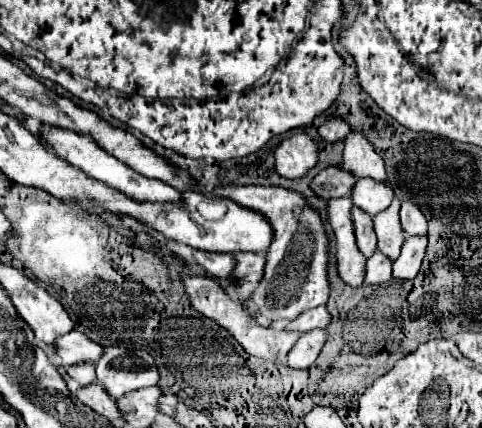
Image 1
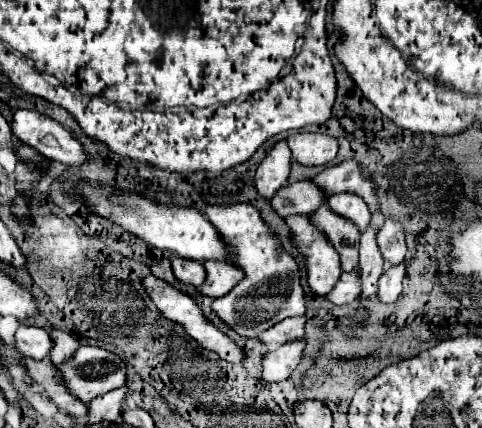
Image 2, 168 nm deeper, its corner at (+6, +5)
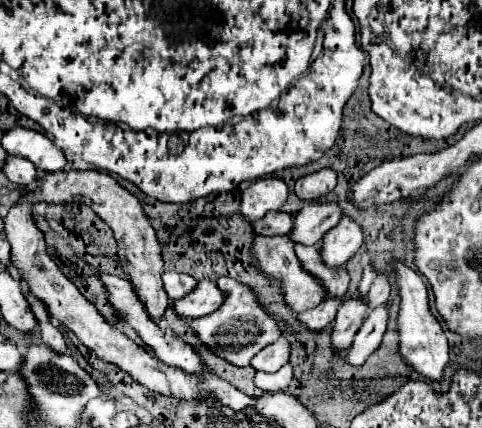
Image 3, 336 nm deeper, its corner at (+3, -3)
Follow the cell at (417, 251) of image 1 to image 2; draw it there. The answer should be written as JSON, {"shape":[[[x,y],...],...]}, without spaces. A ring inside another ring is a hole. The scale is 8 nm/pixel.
{"shape":[[[404,264],[400,266],[390,266],[382,278],[380,278],[380,288],[378,288],[378,300],[384,304],[392,304],[398,300],[400,292],[402,292],[402,278],[406,276],[406,268]]]}

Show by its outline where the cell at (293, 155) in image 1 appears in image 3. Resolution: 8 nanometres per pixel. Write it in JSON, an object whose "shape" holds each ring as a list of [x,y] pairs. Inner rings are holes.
{"shape":[[[261,178],[249,184],[241,194],[241,214],[247,220],[259,220],[269,210],[279,210],[287,200],[287,184],[283,178]]]}

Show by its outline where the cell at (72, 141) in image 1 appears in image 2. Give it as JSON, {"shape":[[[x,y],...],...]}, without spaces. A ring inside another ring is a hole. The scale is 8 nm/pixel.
{"shape":[[[18,110],[12,118],[12,132],[50,162],[78,166],[86,160],[82,144],[62,124],[36,110]]]}

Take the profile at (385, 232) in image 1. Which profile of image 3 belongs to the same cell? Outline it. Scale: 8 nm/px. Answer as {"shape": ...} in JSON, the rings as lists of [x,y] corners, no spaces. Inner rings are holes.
{"shape":[[[355,294],[351,298],[347,298],[339,312],[337,312],[337,318],[335,318],[335,326],[333,326],[333,346],[337,350],[345,350],[353,338],[355,338],[355,332],[359,332],[359,328],[363,326],[365,318],[367,318],[367,302]]]}

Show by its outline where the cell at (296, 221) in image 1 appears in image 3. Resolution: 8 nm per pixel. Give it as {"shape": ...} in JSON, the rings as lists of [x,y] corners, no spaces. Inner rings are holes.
{"shape":[[[221,276],[217,280],[217,284],[227,294],[225,302],[215,312],[193,320],[191,328],[199,334],[201,342],[209,344],[227,362],[231,362],[235,366],[249,366],[251,358],[261,348],[275,342],[283,332],[279,328],[279,322],[265,310],[265,306],[259,302],[257,294],[247,284],[243,284],[239,280],[231,280],[229,276]]]}

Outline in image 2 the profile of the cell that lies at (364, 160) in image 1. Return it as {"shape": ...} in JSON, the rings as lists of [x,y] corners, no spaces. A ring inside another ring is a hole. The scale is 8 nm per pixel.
{"shape":[[[346,160],[338,166],[332,166],[324,172],[320,172],[312,182],[324,192],[326,198],[332,194],[340,194],[340,192],[352,192],[352,194],[364,198],[364,202],[368,204],[368,208],[372,212],[378,210],[376,188],[374,188],[372,180],[366,180],[362,176],[362,170],[356,160]]]}

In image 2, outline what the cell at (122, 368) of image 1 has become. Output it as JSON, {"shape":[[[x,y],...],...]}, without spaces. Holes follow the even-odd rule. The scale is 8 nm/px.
{"shape":[[[80,346],[76,356],[72,356],[72,360],[68,360],[68,364],[60,364],[56,368],[58,368],[60,380],[68,388],[68,392],[72,392],[72,396],[82,400],[84,404],[88,404],[90,400],[94,400],[100,394],[106,394],[114,388],[124,386],[124,382],[126,382],[126,362],[120,356],[116,356],[114,352],[108,352],[108,350],[96,348],[96,346]]]}

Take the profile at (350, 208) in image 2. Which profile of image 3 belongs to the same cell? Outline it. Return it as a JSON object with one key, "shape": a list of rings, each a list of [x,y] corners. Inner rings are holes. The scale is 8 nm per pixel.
{"shape":[[[343,216],[335,228],[323,236],[321,254],[327,266],[345,264],[363,244],[363,228],[349,216]]]}

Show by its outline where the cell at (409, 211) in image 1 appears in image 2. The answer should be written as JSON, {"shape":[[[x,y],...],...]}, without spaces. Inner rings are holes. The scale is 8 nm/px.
{"shape":[[[386,220],[380,232],[376,234],[376,244],[380,248],[380,254],[384,256],[386,266],[396,266],[404,260],[406,242],[404,242],[404,230],[398,222]]]}

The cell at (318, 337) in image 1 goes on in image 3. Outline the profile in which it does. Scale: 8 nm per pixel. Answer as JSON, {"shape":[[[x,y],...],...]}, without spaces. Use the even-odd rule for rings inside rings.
{"shape":[[[285,364],[283,368],[279,368],[273,374],[269,374],[269,372],[255,374],[255,386],[261,388],[263,392],[281,392],[289,386],[291,380],[293,380],[293,366],[291,364]]]}

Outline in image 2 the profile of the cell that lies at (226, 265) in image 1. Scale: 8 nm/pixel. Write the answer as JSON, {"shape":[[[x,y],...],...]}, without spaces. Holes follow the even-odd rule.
{"shape":[[[178,256],[172,258],[172,272],[182,284],[192,284],[192,286],[200,286],[206,278],[202,262],[184,260],[184,258],[178,258]]]}

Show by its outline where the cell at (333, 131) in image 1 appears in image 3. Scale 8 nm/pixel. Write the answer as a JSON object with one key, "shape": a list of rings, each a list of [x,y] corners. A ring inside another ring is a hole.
{"shape":[[[321,168],[313,174],[297,178],[295,192],[303,200],[313,200],[329,194],[335,188],[335,184],[337,184],[337,172],[333,168]]]}

